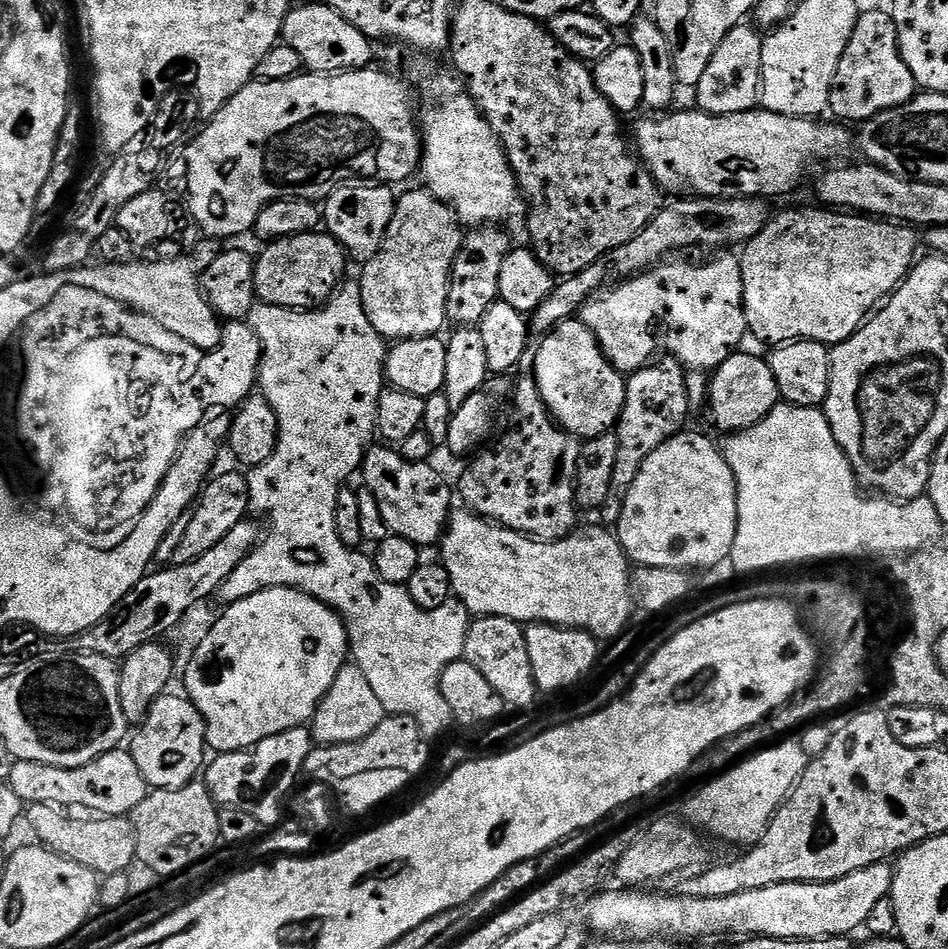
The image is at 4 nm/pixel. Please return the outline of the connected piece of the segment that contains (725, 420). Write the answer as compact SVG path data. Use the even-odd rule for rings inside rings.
M744 351L733 352L710 376L706 404L712 407L712 420L724 434L740 432L762 422L762 418L766 418L766 414L781 403L778 382L774 382L774 370L770 370L767 359L763 355L755 356Z

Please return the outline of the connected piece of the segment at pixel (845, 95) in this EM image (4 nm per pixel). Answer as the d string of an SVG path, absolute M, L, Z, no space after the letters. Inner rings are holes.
M861 11L854 34L850 38L850 42L842 54L842 62L838 62L838 70L834 74L834 82L828 99L831 115L836 115L833 117L840 122L849 122L848 120L863 122L875 116L880 116L891 108L910 104L917 92L918 85L914 74L910 74L910 66L906 66L906 62L900 56L896 24L892 21L891 11Z

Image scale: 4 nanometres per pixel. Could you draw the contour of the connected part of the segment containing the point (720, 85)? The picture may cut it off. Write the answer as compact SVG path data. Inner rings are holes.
M745 22L730 30L730 34L722 38L722 46L714 50L714 58L710 58L710 66L706 66L706 74L702 74L702 82L695 86L695 107L715 116L742 114L757 107L760 104L763 45L764 36L751 23Z

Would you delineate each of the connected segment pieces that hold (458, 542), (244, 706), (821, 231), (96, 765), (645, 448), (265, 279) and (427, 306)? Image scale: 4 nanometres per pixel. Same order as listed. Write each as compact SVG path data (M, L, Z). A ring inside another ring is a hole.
M456 510L449 515L448 527L438 545L439 559L450 574L455 599L465 604L469 613L510 618L524 626L557 624L560 628L580 628L605 642L614 639L632 616L634 576L620 541L607 527L599 527L580 526L560 540L546 541L494 524L475 512Z
M263 588L258 594L250 594L238 602L227 605L223 611L224 613L213 622L212 629L201 638L200 645L193 650L192 657L188 660L188 669L184 672L185 689L183 688L193 706L202 714L207 747L216 754L243 752L274 734L282 734L291 728L307 725L316 712L317 706L322 702L322 698L330 690L330 686L334 686L334 678L338 678L338 670L344 668L350 656L348 631L345 630L344 621L337 612L325 606L322 601L315 600L313 596L299 592L297 588Z
M815 207L792 208L777 216L775 213L767 226L743 245L740 265L748 332L765 340L768 346L779 346L793 340L813 340L835 346L850 339L900 287L918 259L918 236L911 227L863 214L849 214L844 210Z
M123 747L110 750L90 762L86 766L77 768L59 768L42 762L30 762L29 760L17 760L15 766L10 770L6 781L8 787L18 794L18 798L25 805L30 804L54 804L65 810L84 810L101 816L128 816L142 801L148 797L150 785L146 778L142 778L142 770L138 770L138 762L134 762L131 751Z
M665 355L655 366L643 368L627 377L625 404L614 427L618 458L614 458L614 475L610 477L606 502L602 502L598 510L598 516L605 520L601 520L605 525L615 526L618 522L622 506L626 502L626 494L630 494L630 486L634 486L634 478L638 478L642 462L646 462L646 458L650 458L650 454L654 454L654 450L658 450L662 442L685 431L688 411L690 405L686 369L673 356Z
M317 230L273 240L265 248L268 249L261 256L255 257L256 299L261 304L297 310L319 308L332 299L345 279L345 250L327 231Z
M408 192L397 199L396 213L378 254L363 261L364 273L358 277L366 316L385 341L436 336L446 328L450 274L465 235L456 211L431 192Z

